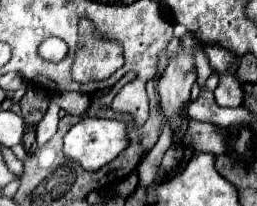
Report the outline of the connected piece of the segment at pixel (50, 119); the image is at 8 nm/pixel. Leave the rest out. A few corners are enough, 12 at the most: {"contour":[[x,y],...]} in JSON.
{"contour":[[50,97],[44,117],[36,123],[36,141],[44,145],[58,125],[54,97]]}

